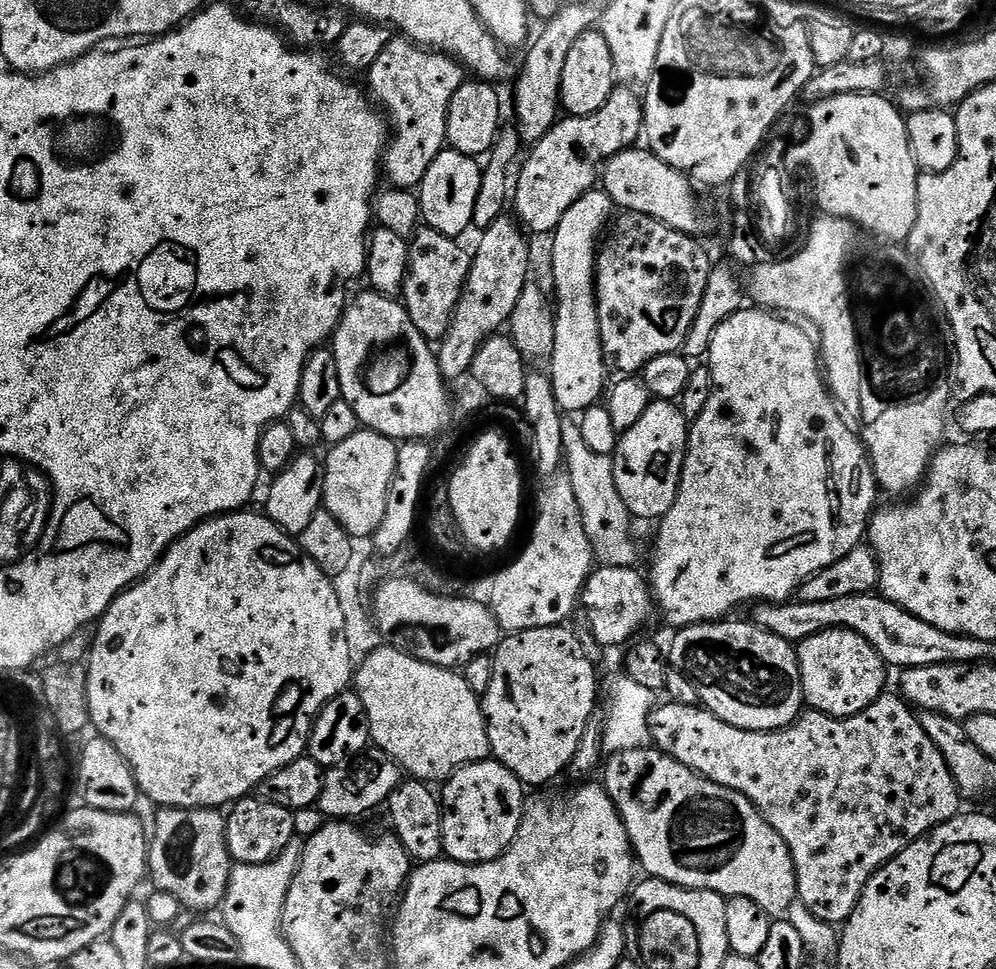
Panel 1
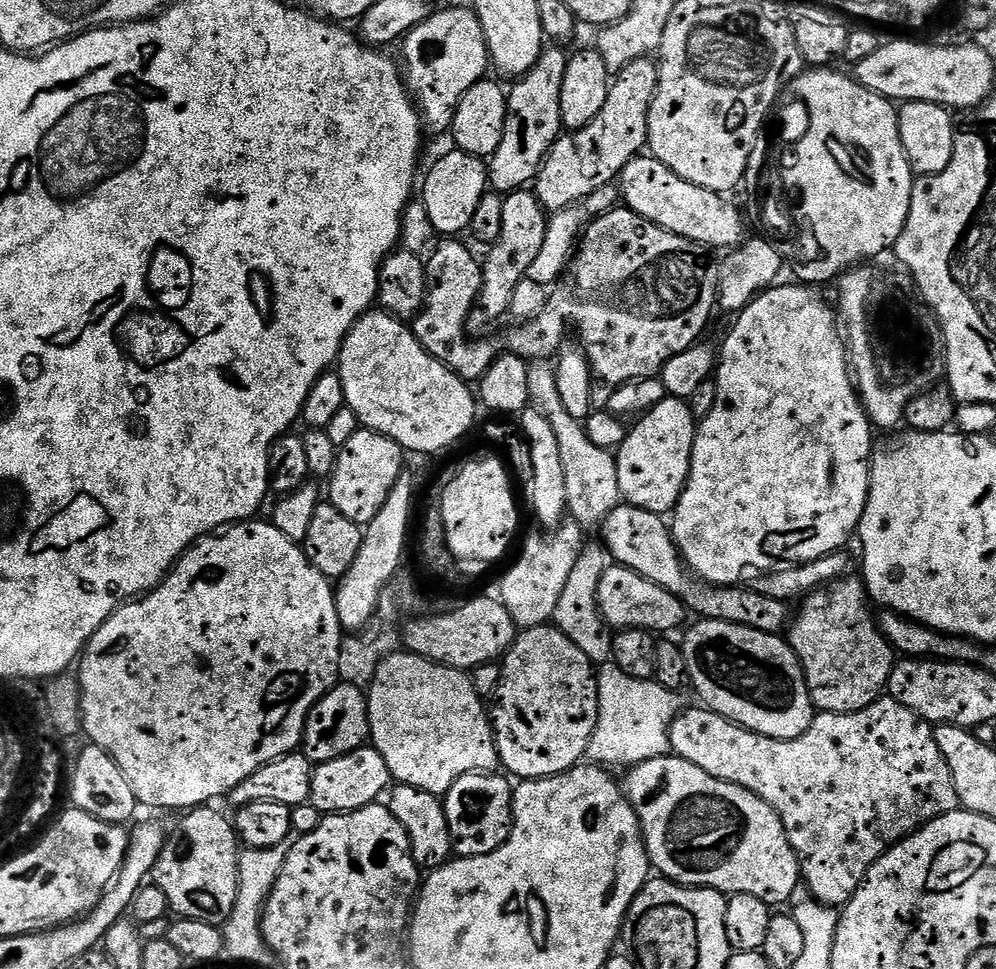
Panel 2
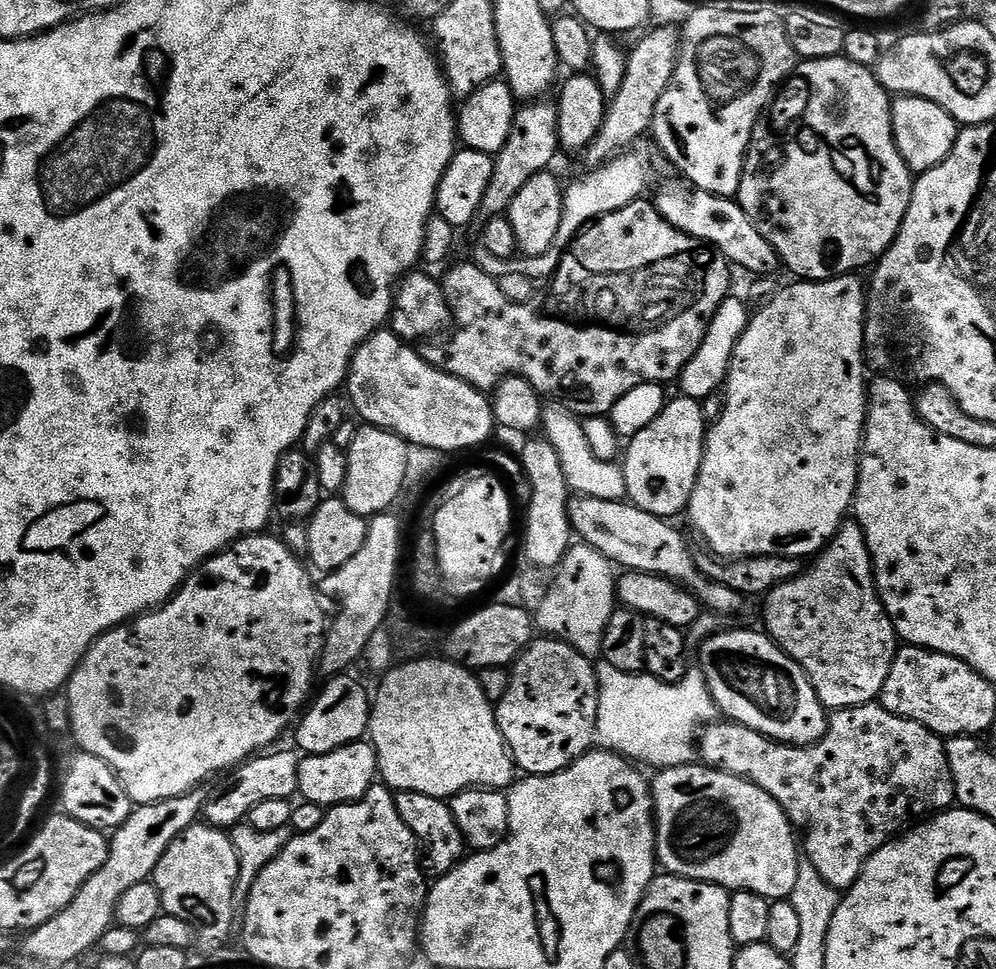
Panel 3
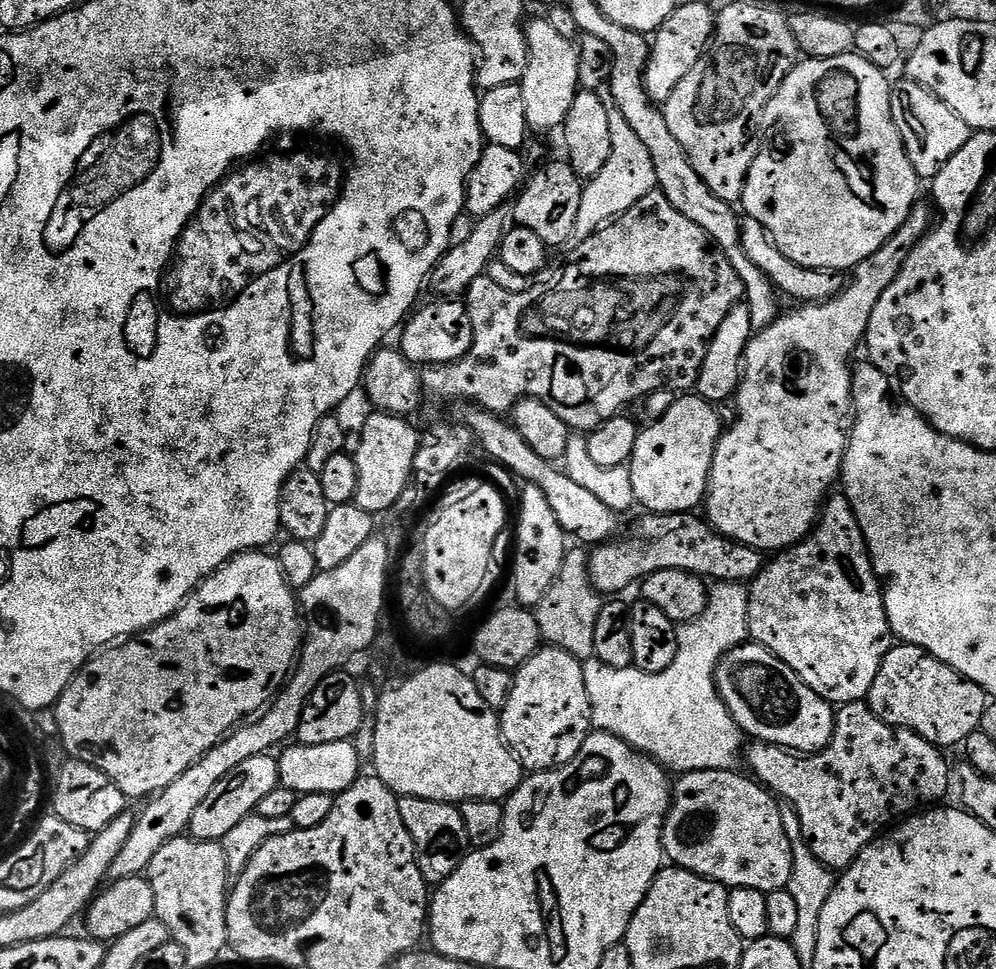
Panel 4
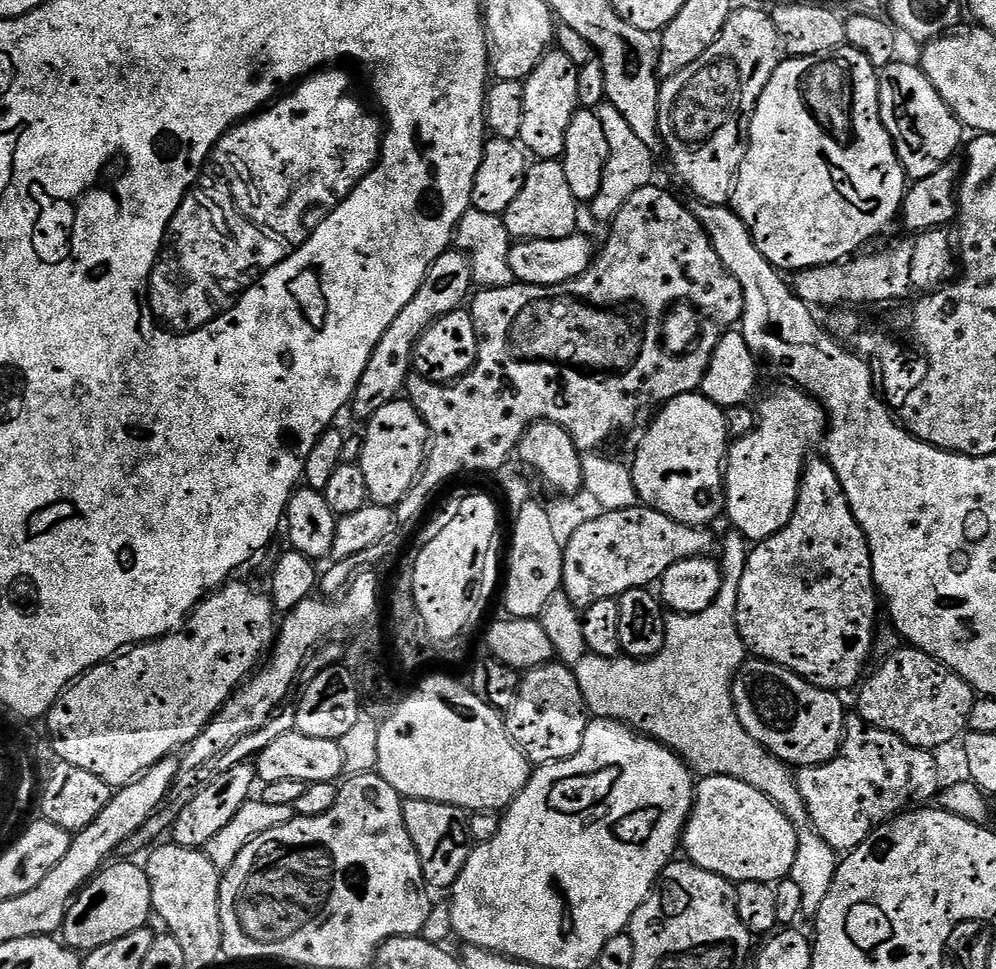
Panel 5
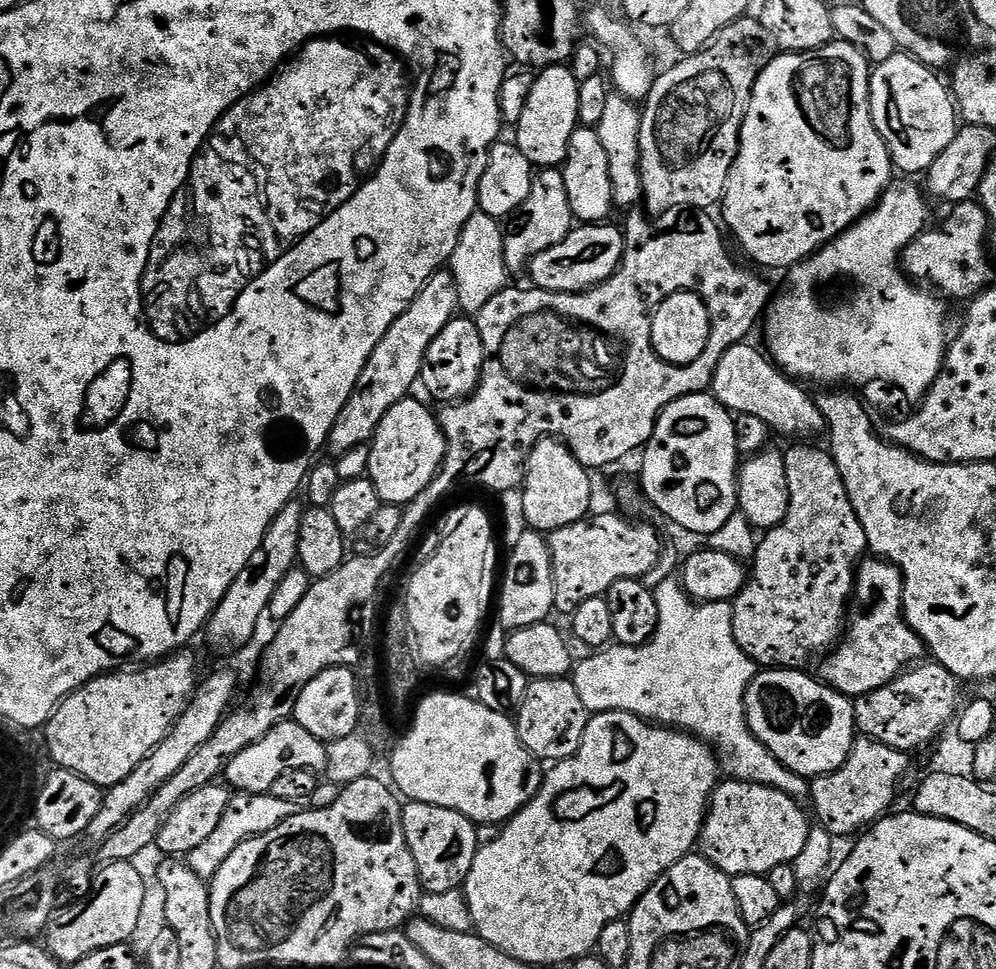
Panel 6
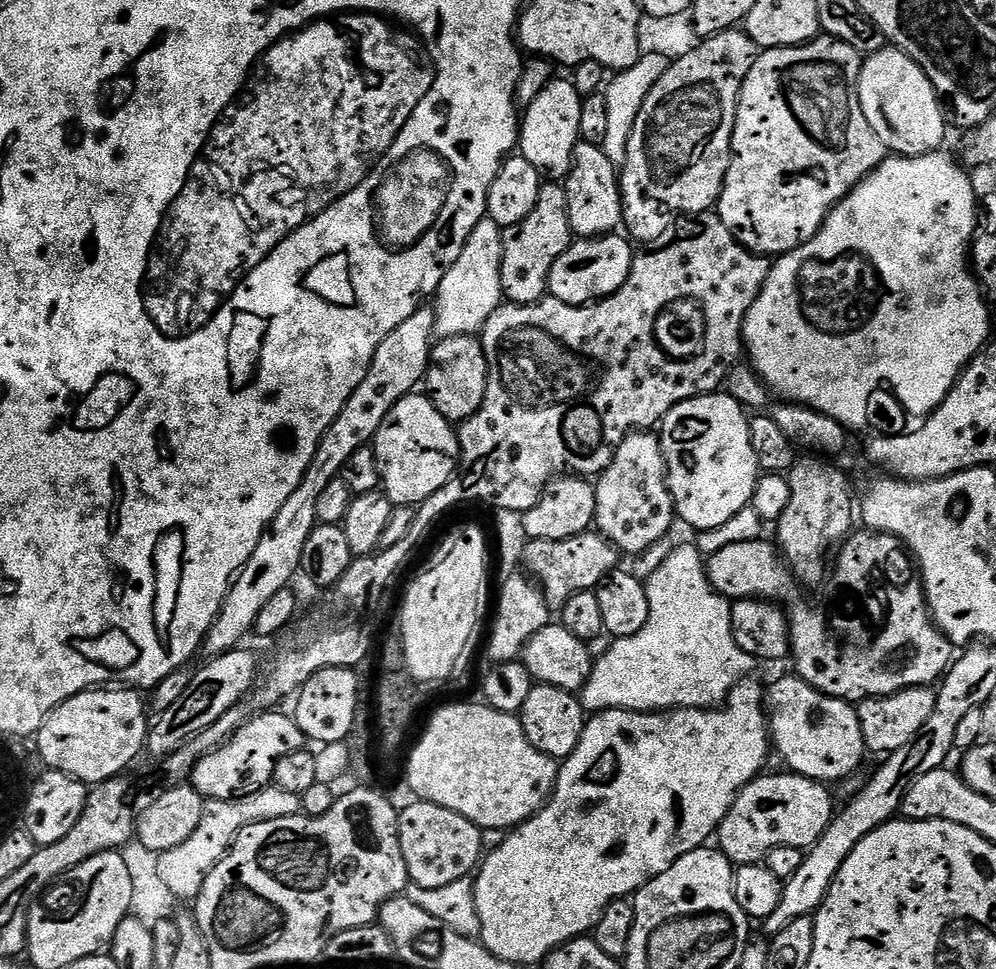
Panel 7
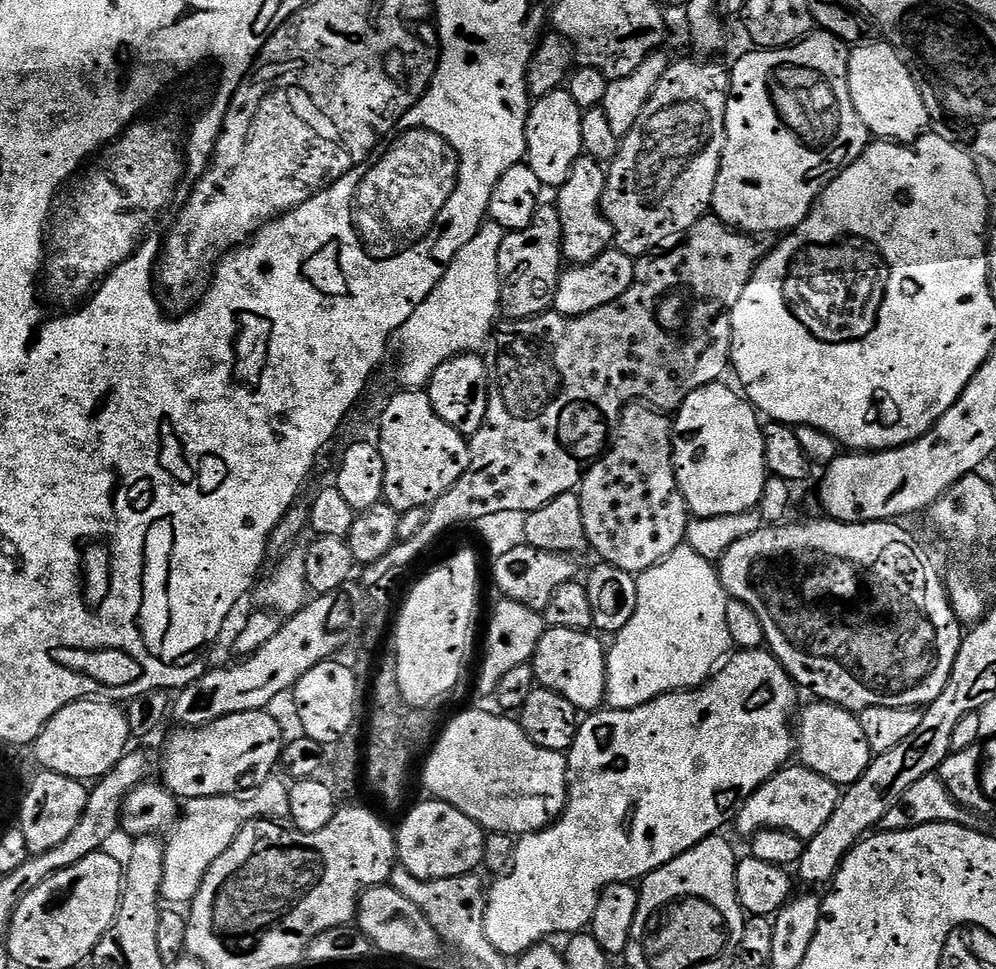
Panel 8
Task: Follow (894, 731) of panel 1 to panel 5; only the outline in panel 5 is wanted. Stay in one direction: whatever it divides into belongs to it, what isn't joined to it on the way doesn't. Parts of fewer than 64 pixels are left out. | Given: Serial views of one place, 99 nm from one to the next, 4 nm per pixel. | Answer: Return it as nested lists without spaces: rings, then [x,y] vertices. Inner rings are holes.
[[[852,714],[847,717],[844,740],[834,759],[827,760],[824,764],[800,768],[795,773],[796,785],[798,790],[802,790],[806,810],[810,810],[810,818],[818,834],[826,838],[826,842],[837,854],[847,854],[893,816],[937,799],[942,783],[940,784],[940,768],[932,756],[935,755],[929,749],[910,746],[898,734],[870,726],[859,714]]]

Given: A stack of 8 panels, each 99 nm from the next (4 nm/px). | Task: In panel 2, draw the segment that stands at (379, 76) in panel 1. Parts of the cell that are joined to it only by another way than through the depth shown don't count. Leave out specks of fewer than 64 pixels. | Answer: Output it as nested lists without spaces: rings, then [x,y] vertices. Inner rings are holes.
[[[468,6],[433,11],[421,24],[414,26],[414,30],[405,34],[402,47],[402,75],[420,113],[423,127],[429,133],[447,133],[454,122],[458,102],[462,102],[462,94],[466,94],[470,86],[485,79],[490,72],[482,22]]]

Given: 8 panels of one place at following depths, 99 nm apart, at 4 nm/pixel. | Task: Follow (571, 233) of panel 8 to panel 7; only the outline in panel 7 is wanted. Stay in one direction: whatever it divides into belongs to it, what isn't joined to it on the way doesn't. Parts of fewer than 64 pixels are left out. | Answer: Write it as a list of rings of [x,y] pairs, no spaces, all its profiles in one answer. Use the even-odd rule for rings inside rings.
[[[583,142],[577,144],[572,155],[572,169],[563,185],[568,199],[568,217],[573,237],[607,236],[623,225],[624,207],[620,197],[618,168],[610,162],[610,158],[606,158],[601,145]]]

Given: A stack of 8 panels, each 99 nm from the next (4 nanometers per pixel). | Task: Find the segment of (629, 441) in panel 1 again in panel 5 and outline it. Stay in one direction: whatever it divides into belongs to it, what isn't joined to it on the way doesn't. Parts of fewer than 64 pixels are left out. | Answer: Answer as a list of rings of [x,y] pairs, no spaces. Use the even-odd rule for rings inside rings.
[[[699,391],[687,392],[685,396],[679,396],[669,400],[667,404],[659,409],[656,421],[648,428],[648,433],[640,440],[640,449],[636,452],[636,461],[631,461],[630,467],[634,486],[638,490],[641,501],[649,508],[657,508],[662,514],[674,518],[680,524],[691,524],[693,526],[712,526],[719,516],[723,517],[726,512],[726,497],[724,495],[724,474],[726,471],[726,457],[730,447],[730,433],[728,430],[728,418],[725,409],[720,408],[713,401],[710,401]]]

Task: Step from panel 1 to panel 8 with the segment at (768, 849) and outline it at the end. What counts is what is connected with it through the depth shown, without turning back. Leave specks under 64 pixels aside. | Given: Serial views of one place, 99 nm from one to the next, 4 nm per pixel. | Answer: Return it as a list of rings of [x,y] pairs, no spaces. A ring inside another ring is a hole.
[[[785,766],[773,774],[755,794],[740,807],[734,817],[734,825],[747,838],[755,837],[757,832],[765,828],[777,828],[794,834],[802,841],[811,840],[826,822],[830,822],[830,814],[840,805],[841,785],[830,782],[830,778],[822,778],[814,770],[803,766]]]

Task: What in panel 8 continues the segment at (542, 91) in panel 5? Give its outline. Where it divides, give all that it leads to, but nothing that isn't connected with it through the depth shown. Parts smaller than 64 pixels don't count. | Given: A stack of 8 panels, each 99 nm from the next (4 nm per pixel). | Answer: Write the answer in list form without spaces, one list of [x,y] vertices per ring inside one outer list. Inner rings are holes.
[[[566,90],[539,97],[528,109],[526,126],[526,163],[545,188],[559,190],[566,182],[574,162],[583,153],[582,118],[584,112]]]

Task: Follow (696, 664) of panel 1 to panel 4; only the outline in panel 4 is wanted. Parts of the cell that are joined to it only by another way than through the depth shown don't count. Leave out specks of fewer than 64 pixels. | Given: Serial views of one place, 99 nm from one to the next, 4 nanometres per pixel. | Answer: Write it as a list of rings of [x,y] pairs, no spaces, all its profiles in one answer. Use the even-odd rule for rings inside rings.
[[[745,642],[720,660],[716,688],[741,732],[765,744],[777,744],[797,754],[821,752],[832,741],[836,712],[786,662],[755,642]]]

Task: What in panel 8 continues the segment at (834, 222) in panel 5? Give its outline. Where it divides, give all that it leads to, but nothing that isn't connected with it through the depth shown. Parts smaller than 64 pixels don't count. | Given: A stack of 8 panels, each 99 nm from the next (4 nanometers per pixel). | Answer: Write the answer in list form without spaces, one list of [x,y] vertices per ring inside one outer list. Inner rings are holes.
[[[816,30],[790,48],[751,51],[730,68],[726,140],[711,211],[716,219],[737,232],[787,234],[808,217],[825,186],[864,155],[870,133],[850,98],[849,45],[837,36]]]

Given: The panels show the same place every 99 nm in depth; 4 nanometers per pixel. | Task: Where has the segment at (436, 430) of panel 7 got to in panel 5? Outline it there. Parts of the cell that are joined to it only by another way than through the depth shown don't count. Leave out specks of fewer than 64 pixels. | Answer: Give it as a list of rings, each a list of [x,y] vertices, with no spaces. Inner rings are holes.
[[[397,398],[382,406],[382,410],[367,421],[365,428],[368,429],[362,432],[364,449],[358,463],[362,474],[366,474],[369,501],[395,509],[422,475],[430,447],[428,427],[408,399]]]

